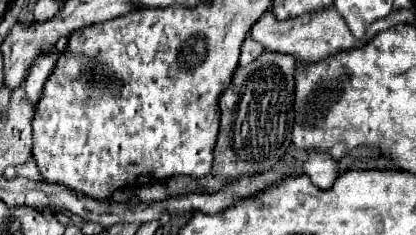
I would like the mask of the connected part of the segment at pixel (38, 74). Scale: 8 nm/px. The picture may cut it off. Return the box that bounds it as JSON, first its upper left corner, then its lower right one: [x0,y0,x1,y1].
[24,50,56,100]

